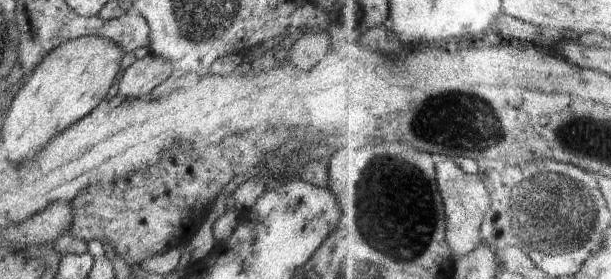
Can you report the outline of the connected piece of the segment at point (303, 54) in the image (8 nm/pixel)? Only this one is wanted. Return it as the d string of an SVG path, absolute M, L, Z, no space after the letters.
M328 32L318 34L303 34L290 50L290 60L298 72L308 72L312 66L322 60L322 56L330 50L331 38Z

